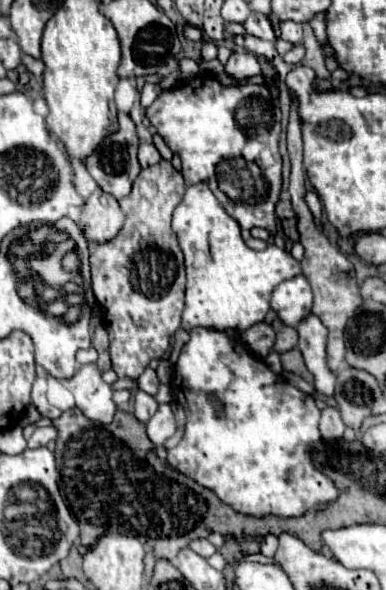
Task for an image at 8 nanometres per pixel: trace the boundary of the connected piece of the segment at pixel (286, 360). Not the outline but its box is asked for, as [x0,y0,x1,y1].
[281,348,313,382]

